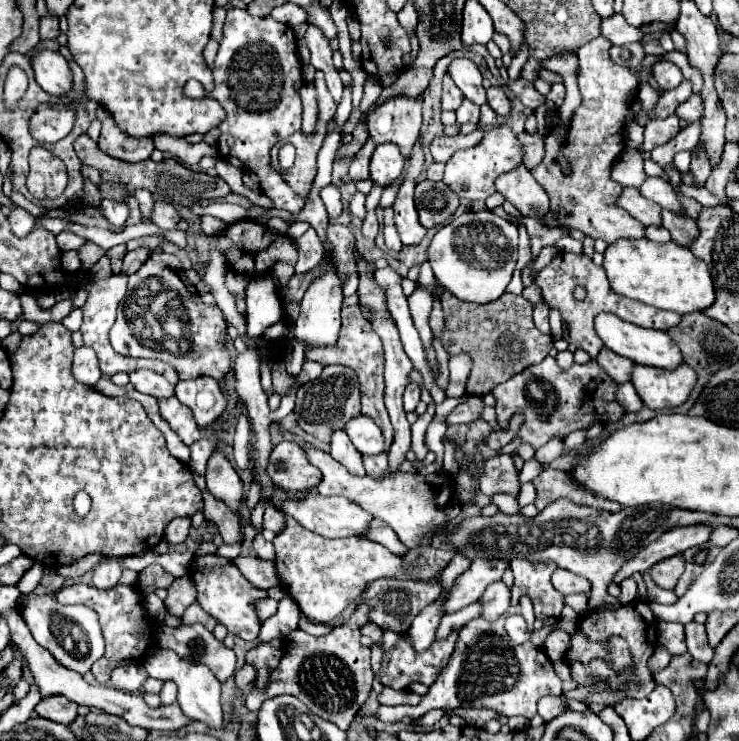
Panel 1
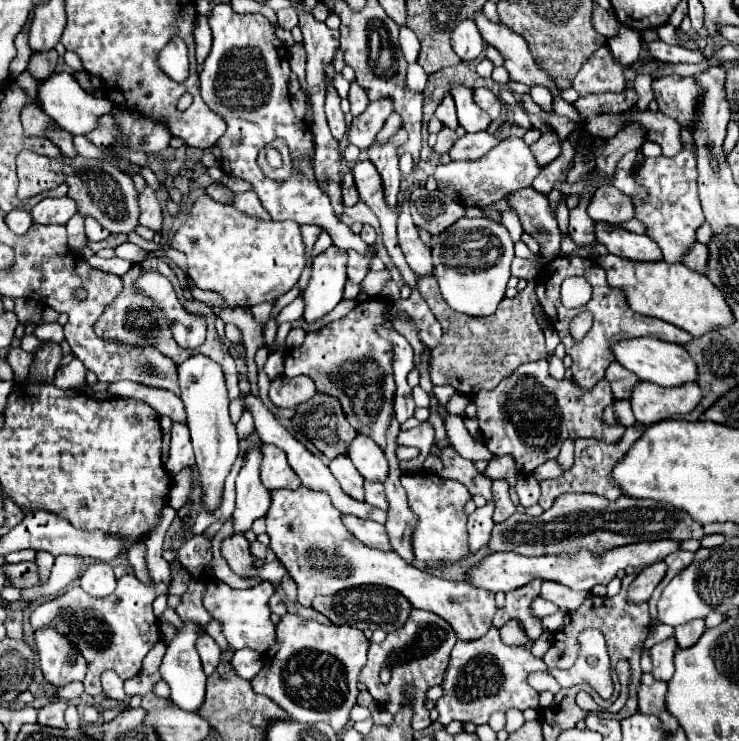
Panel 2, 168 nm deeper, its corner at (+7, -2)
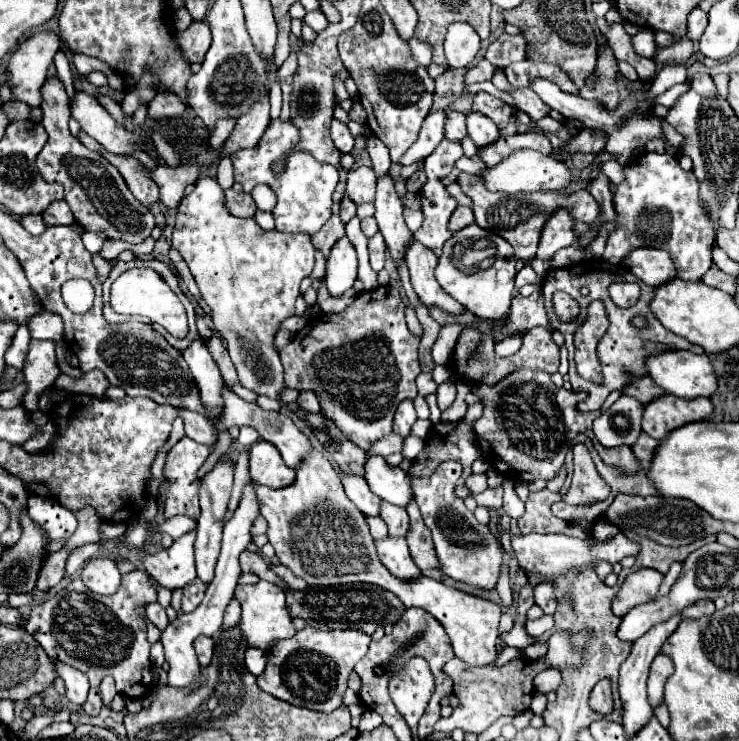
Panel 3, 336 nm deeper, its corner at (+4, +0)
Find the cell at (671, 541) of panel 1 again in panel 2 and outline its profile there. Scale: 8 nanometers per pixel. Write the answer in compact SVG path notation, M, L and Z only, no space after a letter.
M655 540L655 542L639 542L629 546L619 546L613 550L605 550L595 556L593 552L581 548L575 554L559 554L559 556L521 556L515 552L501 552L486 556L479 566L469 570L467 580L477 588L485 588L491 592L509 592L519 586L525 586L533 580L551 580L559 582L571 590L591 590L595 584L609 584L615 578L617 570L625 570L629 566L649 566L653 562L663 560L673 550L679 550L679 542L673 540Z

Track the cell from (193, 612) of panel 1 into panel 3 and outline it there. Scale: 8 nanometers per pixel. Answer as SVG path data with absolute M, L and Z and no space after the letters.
M200 578L192 580L190 584L186 584L184 586L184 596L182 596L182 612L192 612L202 602L206 588L208 586Z

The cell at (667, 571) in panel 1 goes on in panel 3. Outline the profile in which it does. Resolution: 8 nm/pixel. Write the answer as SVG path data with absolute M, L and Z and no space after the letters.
M640 568L640 570L628 574L620 592L616 594L616 598L612 602L612 612L616 616L624 616L634 606L654 600L658 596L658 586L660 586L662 578L664 578L664 574L654 568Z

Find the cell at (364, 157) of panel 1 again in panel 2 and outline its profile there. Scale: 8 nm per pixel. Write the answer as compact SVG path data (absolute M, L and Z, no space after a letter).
M347 174L343 178L341 186L343 186L343 206L355 206L359 202L359 198L357 198L357 190L353 186L353 176Z

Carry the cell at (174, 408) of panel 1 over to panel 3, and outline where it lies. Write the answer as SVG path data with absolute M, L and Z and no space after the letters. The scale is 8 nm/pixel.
M184 436L168 452L166 468L164 468L164 474L170 480L170 486L166 490L166 506L164 506L166 518L184 514L198 520L200 506L198 506L196 470L206 462L210 450L212 450L210 446L196 444L192 438Z

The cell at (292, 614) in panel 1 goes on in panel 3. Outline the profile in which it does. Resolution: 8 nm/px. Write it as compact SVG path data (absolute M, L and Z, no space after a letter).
M248 648L246 650L246 668L254 674L254 676L260 676L264 672L264 666L266 666L266 656L262 650L258 648Z

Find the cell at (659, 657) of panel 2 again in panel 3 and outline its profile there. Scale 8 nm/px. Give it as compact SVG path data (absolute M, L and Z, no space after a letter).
M658 654L652 662L650 668L650 678L648 678L648 700L652 706L662 702L662 694L664 694L664 684L668 674L674 672L674 664L672 660L668 660L668 656Z

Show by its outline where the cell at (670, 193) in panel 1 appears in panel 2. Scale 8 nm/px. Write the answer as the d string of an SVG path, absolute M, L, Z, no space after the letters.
M617 170L615 176L613 176L613 186L617 190L621 190L623 194L637 194L637 186L633 186L633 176L631 172L625 172L625 170Z

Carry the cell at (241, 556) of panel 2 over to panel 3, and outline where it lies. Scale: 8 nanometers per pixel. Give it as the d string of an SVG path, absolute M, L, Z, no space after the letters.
M244 550L240 554L240 566L242 566L242 572L252 572L252 574L258 574L262 580L268 580L272 584L278 584L282 586L282 580L272 572L270 564L258 554L258 552L250 552L250 550Z

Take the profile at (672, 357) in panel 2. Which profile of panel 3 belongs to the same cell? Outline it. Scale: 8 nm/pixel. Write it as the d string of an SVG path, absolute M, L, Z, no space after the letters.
M664 350L650 354L644 366L648 376L656 380L656 384L660 384L660 388L664 388L668 394L676 394L680 398L698 398L712 396L716 390L716 376L706 354L694 354L686 350Z

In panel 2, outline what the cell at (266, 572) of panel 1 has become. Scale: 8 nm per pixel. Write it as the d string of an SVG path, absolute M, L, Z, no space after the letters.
M277 559L266 563L265 566L259 566L256 570L259 570L259 578L263 578L267 582L273 582L275 586L281 582L281 576L285 574L284 566Z

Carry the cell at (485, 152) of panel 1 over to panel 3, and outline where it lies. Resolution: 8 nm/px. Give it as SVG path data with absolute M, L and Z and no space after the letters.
M516 150L510 156L506 156L500 164L496 166L486 166L480 172L480 178L484 180L484 186L490 192L508 192L508 194L518 194L518 192L546 192L546 190L558 190L568 186L572 174L568 166L554 156L544 156L536 150Z

